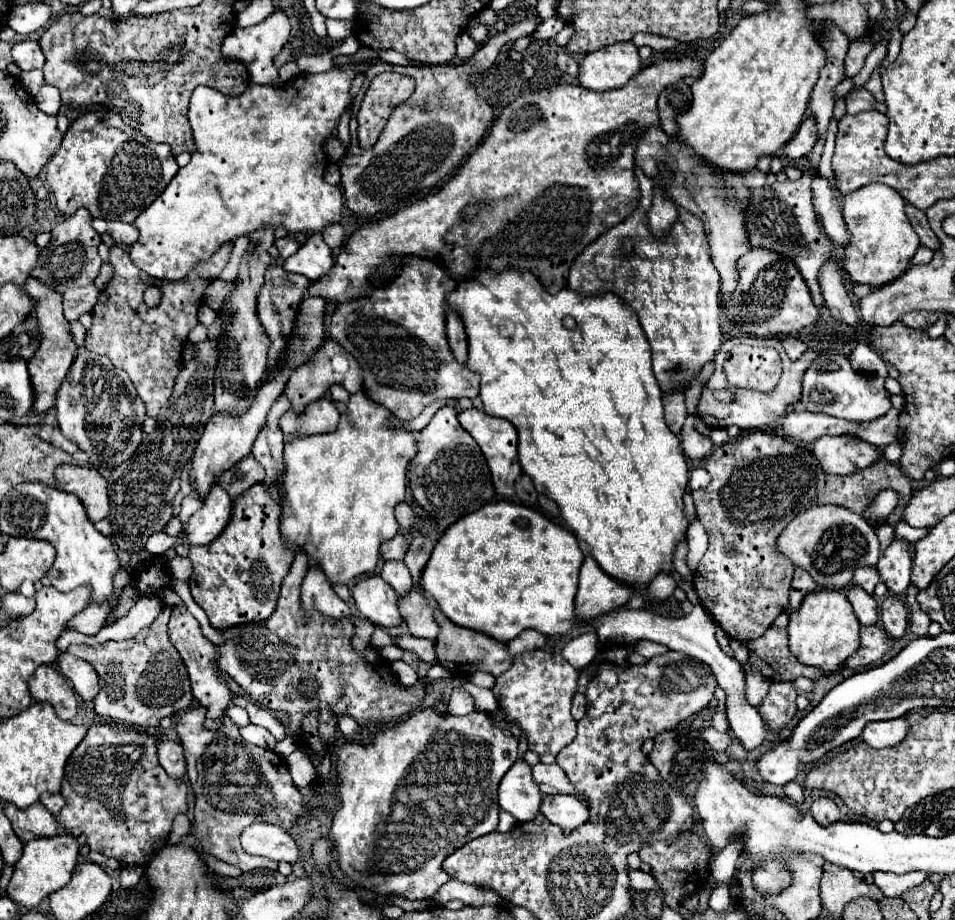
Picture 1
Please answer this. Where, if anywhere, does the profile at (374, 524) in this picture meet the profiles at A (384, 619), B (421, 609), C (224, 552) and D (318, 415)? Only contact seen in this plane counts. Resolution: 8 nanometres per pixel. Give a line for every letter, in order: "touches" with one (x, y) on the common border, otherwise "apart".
A: touches (360, 578)
B: apart
C: touches (279, 519)
D: touches (318, 433)

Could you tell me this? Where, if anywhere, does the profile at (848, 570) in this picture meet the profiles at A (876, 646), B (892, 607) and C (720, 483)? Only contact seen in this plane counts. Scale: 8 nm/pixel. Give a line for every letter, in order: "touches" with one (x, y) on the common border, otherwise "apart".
A: apart
B: apart
C: touches (801, 511)

